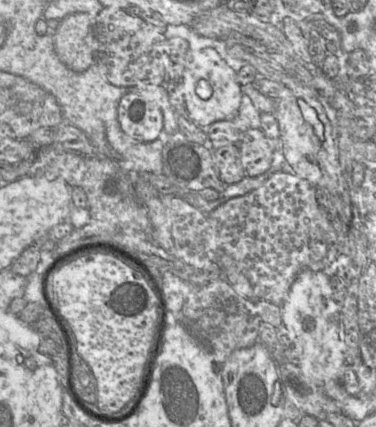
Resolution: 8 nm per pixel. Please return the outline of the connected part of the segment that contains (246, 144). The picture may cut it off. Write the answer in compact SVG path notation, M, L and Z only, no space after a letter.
M260 128L248 129L237 145L247 176L259 176L270 170L274 151Z

